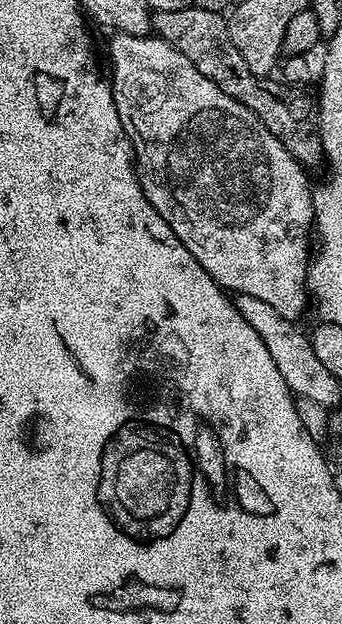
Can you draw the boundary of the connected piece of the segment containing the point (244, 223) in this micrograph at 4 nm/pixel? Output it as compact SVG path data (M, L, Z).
M116 31L111 40L111 76L109 83L111 93L117 106L117 114L123 120L127 135L131 137L133 155L139 174L139 182L143 186L143 192L147 201L155 207L157 214L161 214L169 222L173 234L181 238L181 242L197 258L197 262L205 271L218 282L220 288L230 290L235 294L261 298L261 302L269 302L277 314L281 314L286 320L298 321L303 307L309 304L309 292L305 287L309 261L313 256L313 244L307 241L307 235L312 235L315 211L311 205L313 195L312 185L307 185L307 176L304 165L299 164L291 156L290 150L266 126L259 121L241 102L237 102L229 94L225 94L185 54L181 54L164 40L154 34L146 36L134 36L125 32Z

